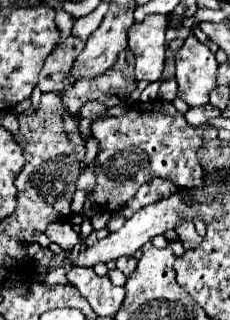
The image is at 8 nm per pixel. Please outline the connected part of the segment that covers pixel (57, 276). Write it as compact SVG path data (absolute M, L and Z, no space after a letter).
M65 266L51 270L51 272L47 274L47 278L45 278L45 286L47 286L47 288L53 288L53 286L57 286L57 284L67 284L67 276L65 276L65 274L67 274Z

